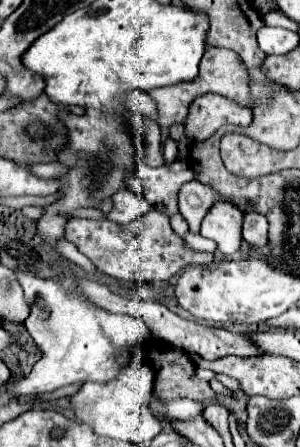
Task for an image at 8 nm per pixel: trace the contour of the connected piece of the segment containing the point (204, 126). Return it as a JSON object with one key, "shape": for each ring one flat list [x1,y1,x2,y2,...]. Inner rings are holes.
{"shape":[[205,94,189,106,189,116,185,120,185,128,189,138,195,142,203,142,211,138,223,124,249,126,253,122,253,112,235,102,229,102,217,94]]}

